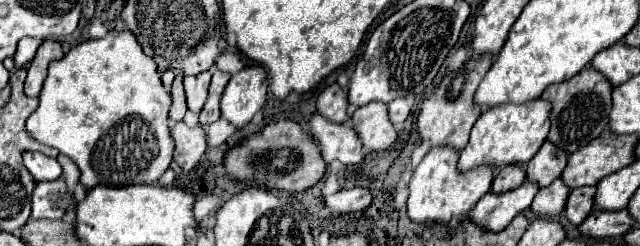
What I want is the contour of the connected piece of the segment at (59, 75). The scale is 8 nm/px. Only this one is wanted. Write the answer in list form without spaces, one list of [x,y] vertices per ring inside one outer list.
[[[109,30],[105,38],[87,40],[73,46],[61,60],[49,64],[37,110],[27,120],[27,132],[41,144],[57,148],[69,156],[81,170],[81,184],[93,186],[131,186],[155,184],[169,168],[173,158],[173,140],[169,136],[167,114],[171,96],[165,92],[155,62],[143,54],[135,36],[127,30]]]

